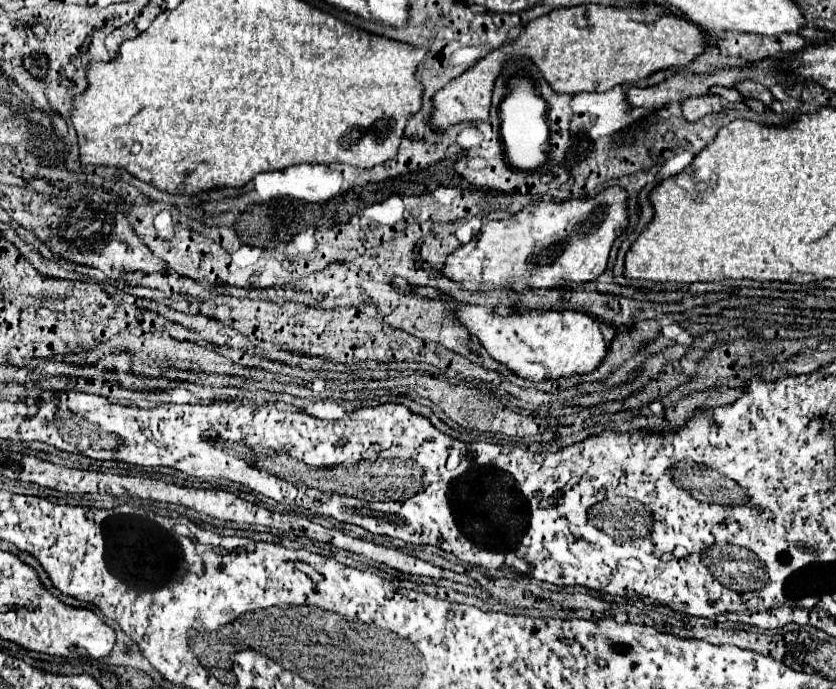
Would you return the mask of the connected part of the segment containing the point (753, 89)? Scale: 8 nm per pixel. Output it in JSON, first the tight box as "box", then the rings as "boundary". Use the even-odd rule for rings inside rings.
{"box":[737,81,773,105],"boundary":[[[741,81],[739,85],[737,85],[737,91],[743,95],[743,97],[753,97],[753,99],[759,99],[761,103],[765,103],[765,105],[769,105],[771,103],[771,99],[773,99],[773,95],[771,95],[771,91],[765,87],[765,85],[761,85],[761,83],[755,83],[755,81]]]}

